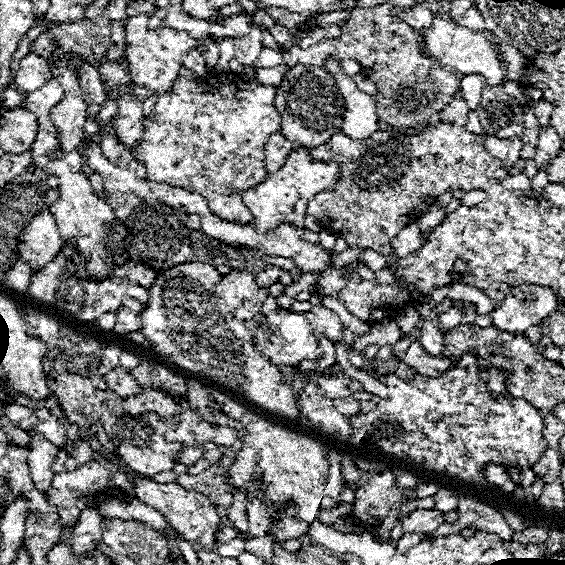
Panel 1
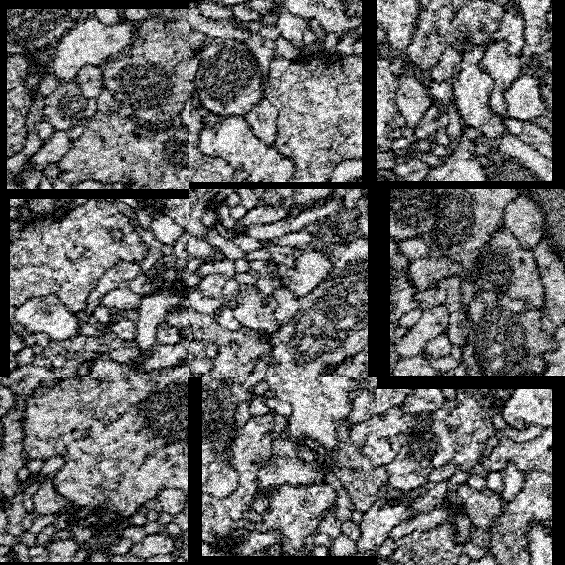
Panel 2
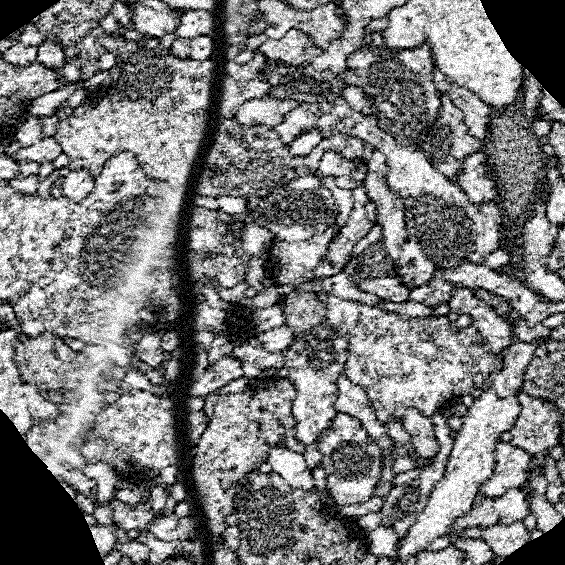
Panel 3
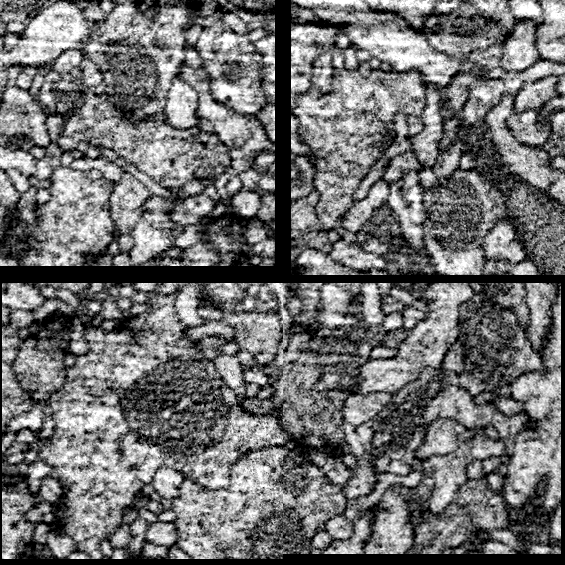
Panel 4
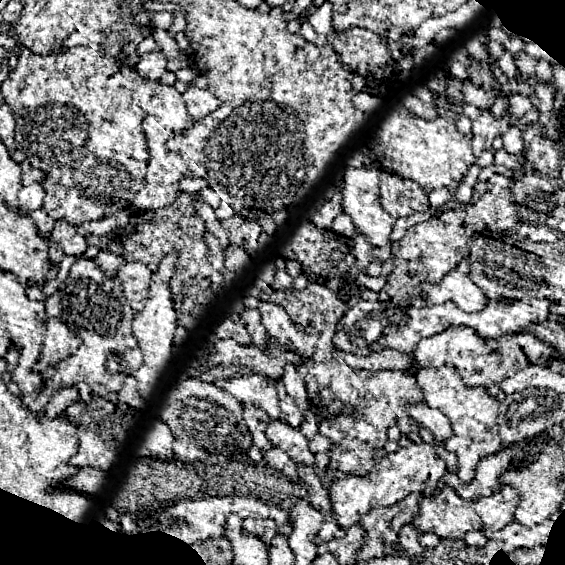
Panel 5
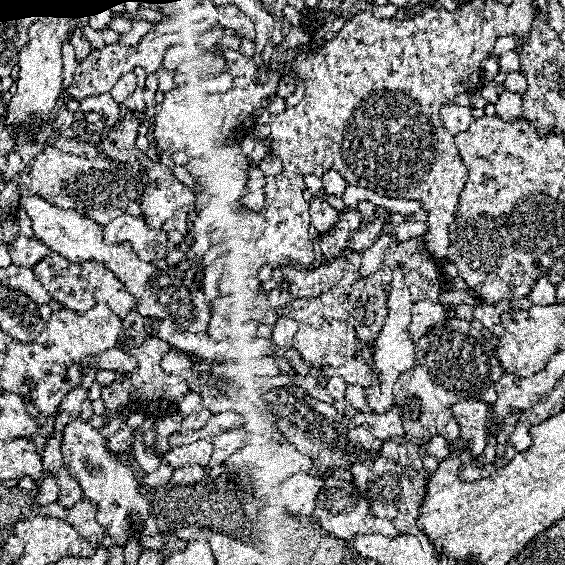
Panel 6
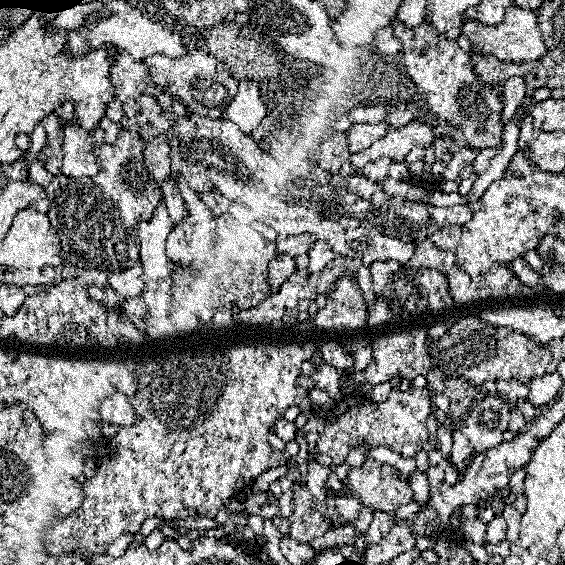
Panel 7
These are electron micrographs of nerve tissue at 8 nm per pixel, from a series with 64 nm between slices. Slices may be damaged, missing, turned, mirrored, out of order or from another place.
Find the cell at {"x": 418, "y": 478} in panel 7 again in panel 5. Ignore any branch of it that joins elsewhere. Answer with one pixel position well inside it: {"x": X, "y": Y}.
{"x": 481, "y": 98}

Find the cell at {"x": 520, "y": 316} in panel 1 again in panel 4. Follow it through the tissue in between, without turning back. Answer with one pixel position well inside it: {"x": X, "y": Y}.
{"x": 15, "y": 295}

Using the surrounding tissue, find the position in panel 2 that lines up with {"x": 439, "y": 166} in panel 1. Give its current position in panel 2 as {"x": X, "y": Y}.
{"x": 123, "y": 155}

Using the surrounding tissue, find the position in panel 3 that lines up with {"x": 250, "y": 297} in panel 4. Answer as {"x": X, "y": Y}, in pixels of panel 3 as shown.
{"x": 220, "y": 278}

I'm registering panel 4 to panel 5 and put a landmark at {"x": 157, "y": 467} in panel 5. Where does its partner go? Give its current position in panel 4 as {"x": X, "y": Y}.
{"x": 520, "y": 235}

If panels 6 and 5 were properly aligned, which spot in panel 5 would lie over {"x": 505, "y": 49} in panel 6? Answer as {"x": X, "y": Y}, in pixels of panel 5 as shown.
{"x": 181, "y": 17}

